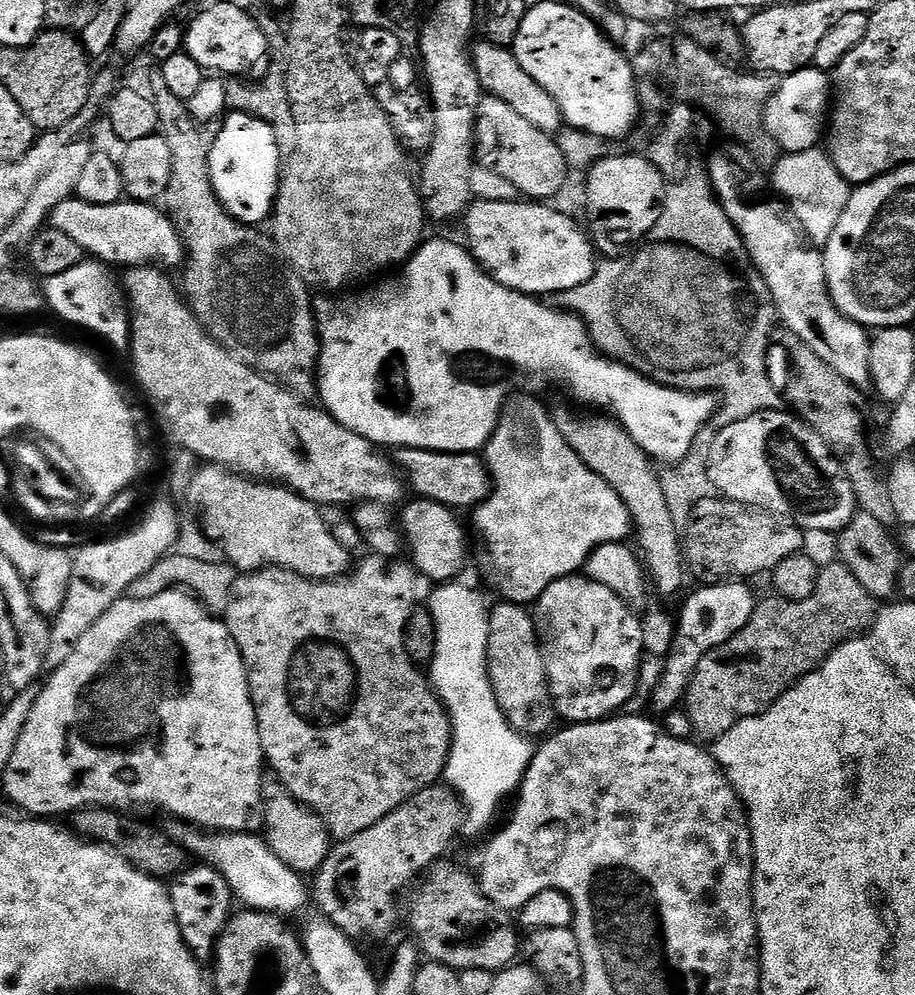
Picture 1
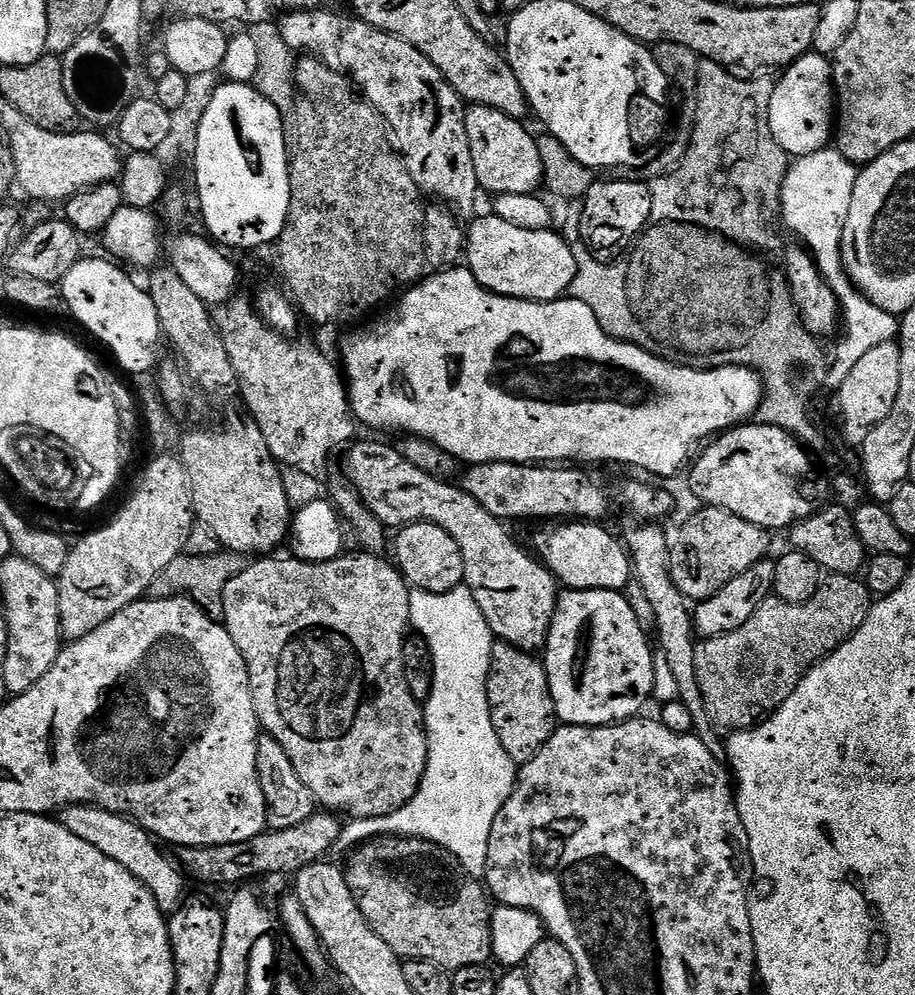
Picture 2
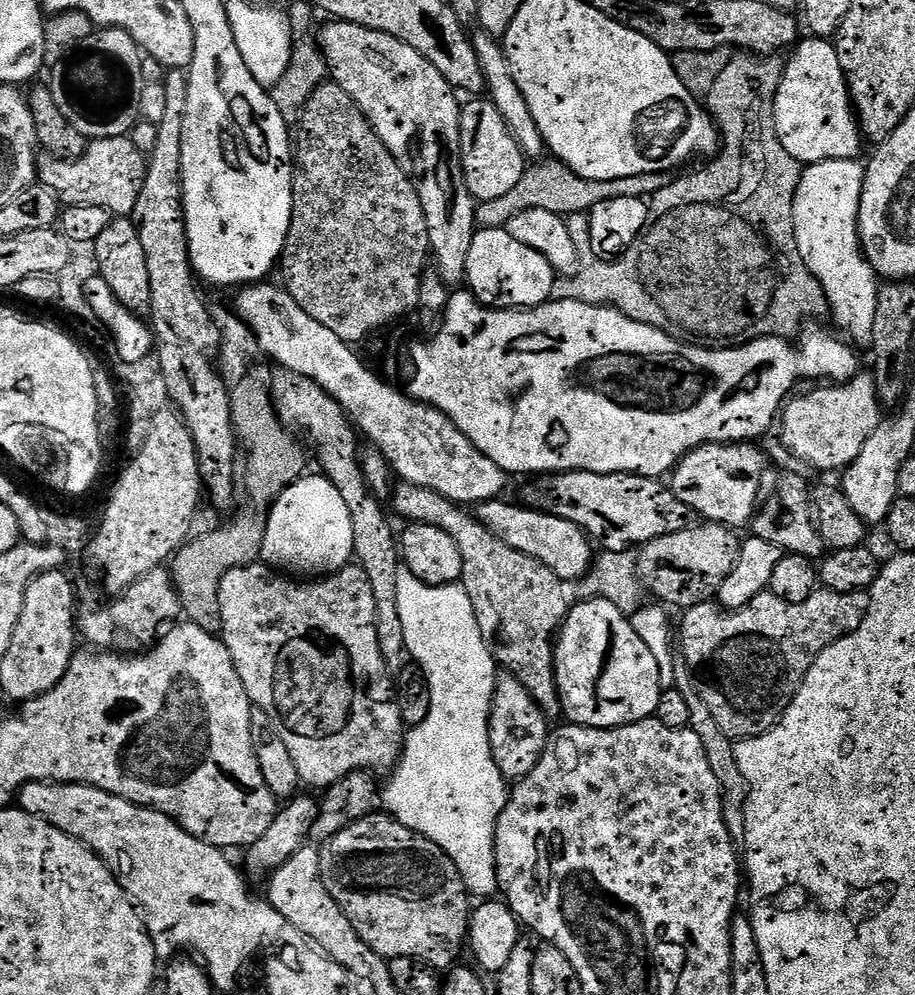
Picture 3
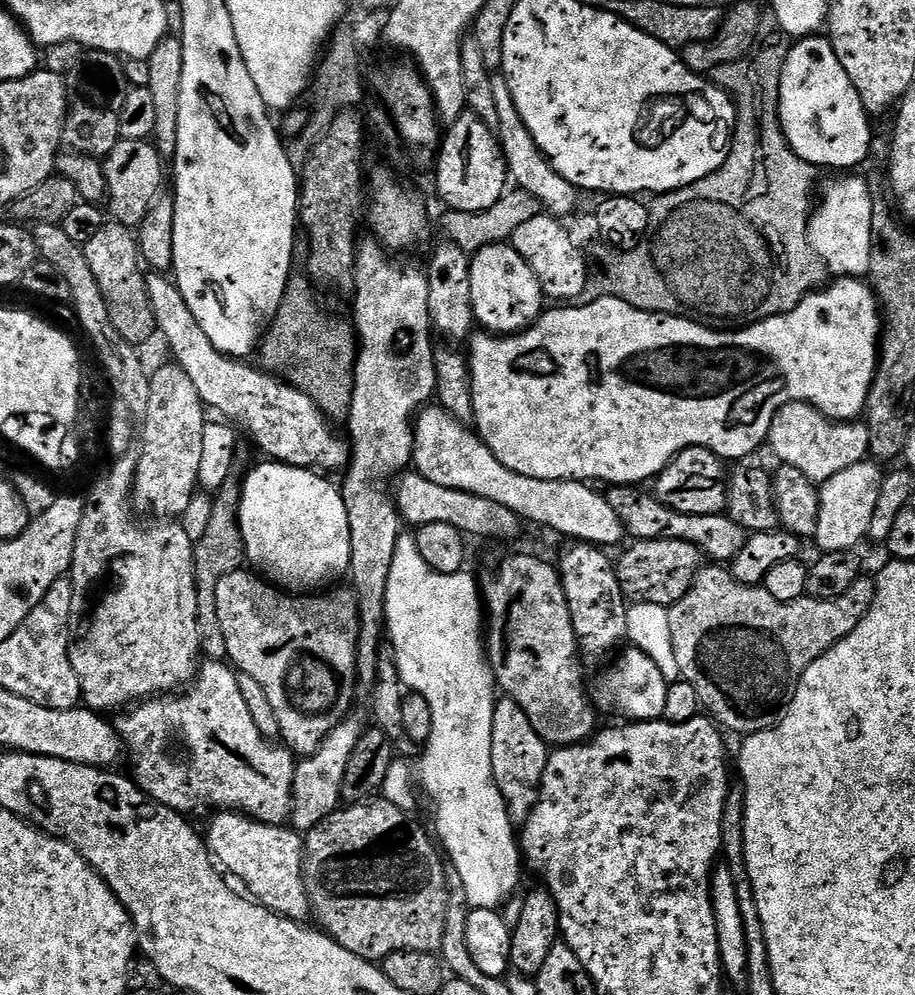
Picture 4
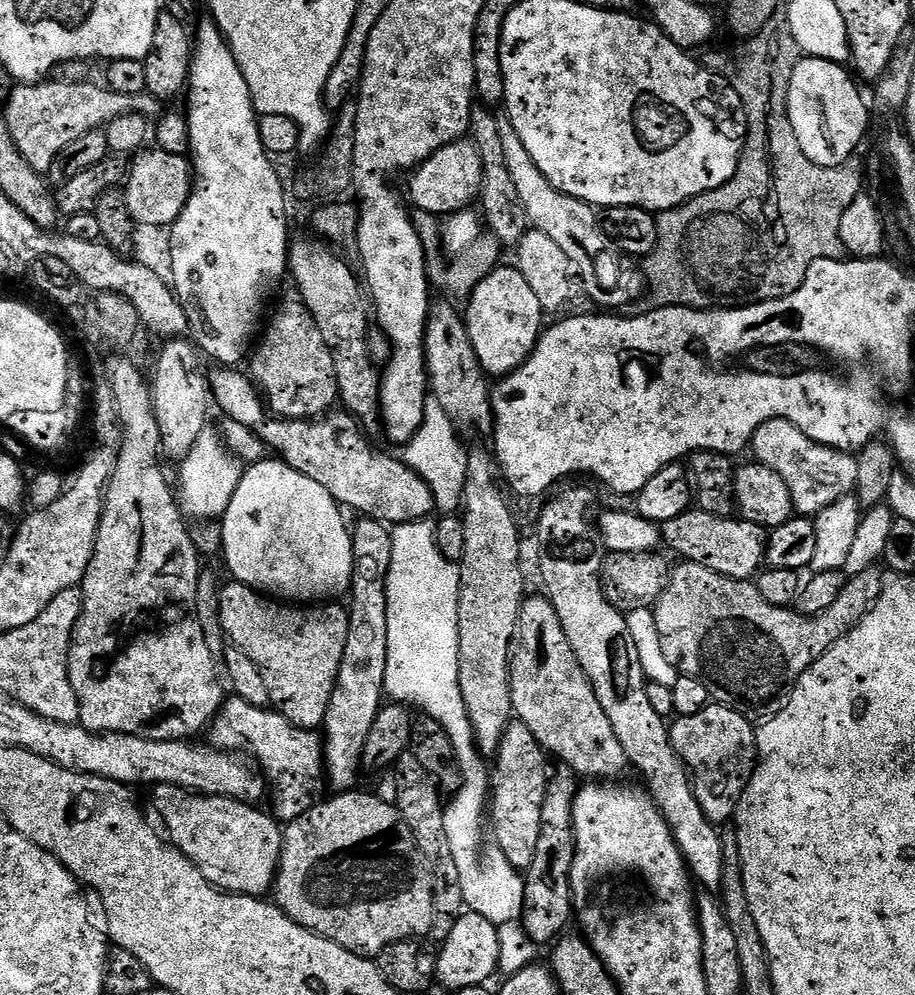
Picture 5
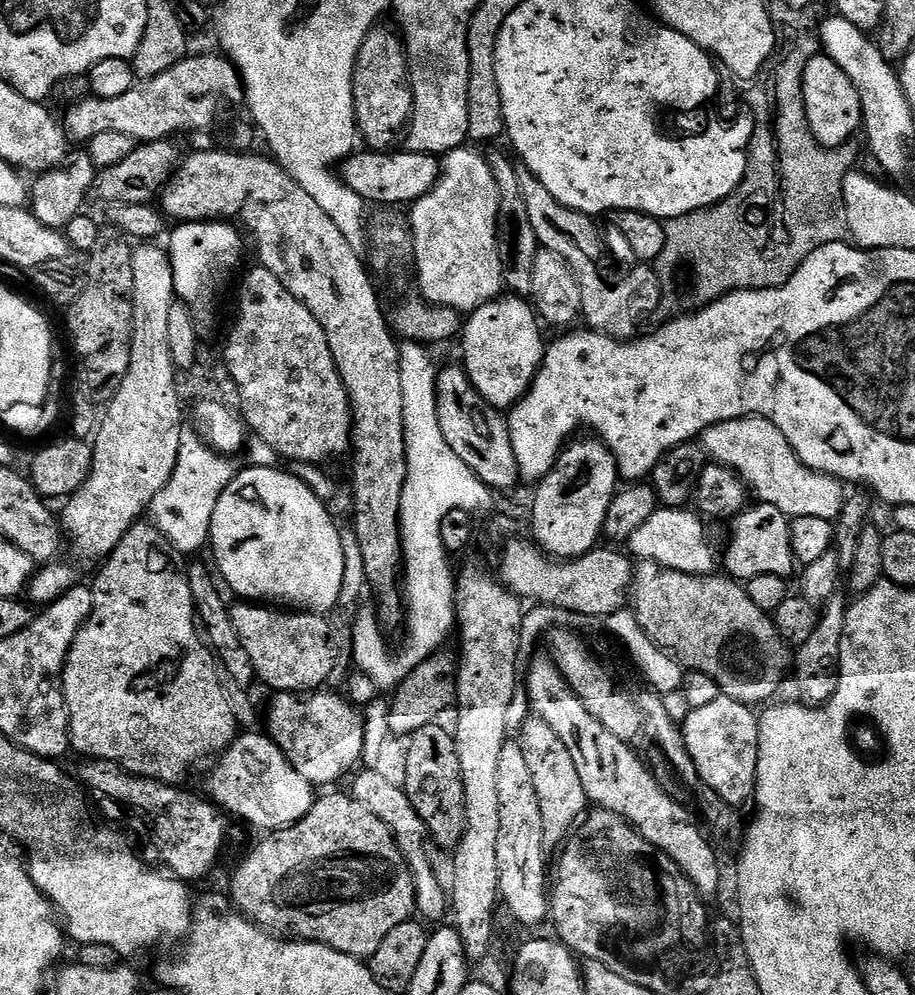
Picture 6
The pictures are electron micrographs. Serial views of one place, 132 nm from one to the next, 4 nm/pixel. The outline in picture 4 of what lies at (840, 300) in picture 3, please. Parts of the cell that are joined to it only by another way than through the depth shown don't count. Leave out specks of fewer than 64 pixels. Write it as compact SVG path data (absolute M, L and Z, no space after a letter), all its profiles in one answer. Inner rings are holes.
M856 174L849 180L836 180L824 192L824 197L819 197L815 205L811 220L808 221L808 237L812 249L820 255L822 262L828 266L829 273L840 274L845 268L848 274L867 274L870 270L870 246L872 245L872 195L868 189L867 179L859 180Z

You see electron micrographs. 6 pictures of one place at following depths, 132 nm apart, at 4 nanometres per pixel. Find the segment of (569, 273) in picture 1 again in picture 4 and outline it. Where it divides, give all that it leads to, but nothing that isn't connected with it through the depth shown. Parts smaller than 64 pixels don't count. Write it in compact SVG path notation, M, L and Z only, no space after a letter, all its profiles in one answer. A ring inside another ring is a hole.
M511 243L491 244L471 257L470 298L477 325L485 332L514 336L540 319L546 308L546 297L534 270L512 248Z

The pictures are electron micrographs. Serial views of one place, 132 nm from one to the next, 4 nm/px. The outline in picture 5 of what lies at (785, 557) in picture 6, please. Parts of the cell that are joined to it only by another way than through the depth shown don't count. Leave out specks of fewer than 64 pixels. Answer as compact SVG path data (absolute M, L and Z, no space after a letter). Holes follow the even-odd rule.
M689 510L663 524L662 544L665 549L668 547L670 551L677 552L681 561L706 566L706 570L714 570L714 574L722 574L726 578L752 580L764 564L768 532L749 520Z

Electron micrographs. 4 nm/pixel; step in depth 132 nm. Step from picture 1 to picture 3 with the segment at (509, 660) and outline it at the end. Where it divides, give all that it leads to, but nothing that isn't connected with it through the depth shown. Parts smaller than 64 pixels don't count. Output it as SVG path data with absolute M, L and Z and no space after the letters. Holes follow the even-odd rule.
M504 674L497 679L488 729L492 757L505 780L519 782L526 774L530 774L530 770L534 770L534 766L538 766L544 749L550 743L548 724L550 724L549 717L544 715L543 709L518 677Z

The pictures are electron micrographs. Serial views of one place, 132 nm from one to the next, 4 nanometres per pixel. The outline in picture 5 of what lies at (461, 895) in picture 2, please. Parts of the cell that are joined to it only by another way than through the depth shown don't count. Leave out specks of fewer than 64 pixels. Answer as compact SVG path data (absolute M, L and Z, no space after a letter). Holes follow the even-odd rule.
M353 790L333 795L331 797L333 800L325 799L323 803L315 804L313 808L306 810L306 814L302 814L302 818L291 821L283 829L284 849L280 855L280 869L276 872L274 903L276 907L281 908L285 916L298 922L298 926L310 930L315 936L332 940L338 946L342 946L359 956L376 958L379 957L383 948L394 942L418 940L431 933L436 917L434 882L426 858L422 854L422 850L418 850L418 842L414 842L414 834L410 834L410 826L406 826L406 818L396 809L395 803L388 801L387 804L380 796L371 796L368 792L360 791Z

